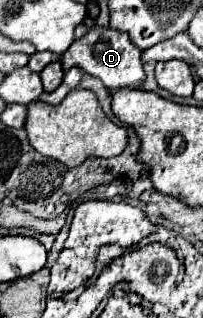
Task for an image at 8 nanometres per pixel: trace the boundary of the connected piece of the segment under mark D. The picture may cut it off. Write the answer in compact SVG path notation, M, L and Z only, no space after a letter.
M94 26L92 30L88 30L88 34L84 38L74 40L70 50L62 56L62 66L64 66L64 70L78 66L82 72L100 78L104 82L104 86L112 92L120 90L120 88L142 88L142 84L146 80L142 50L132 44L128 34L122 34L114 28Z

